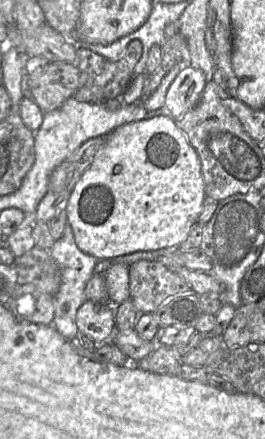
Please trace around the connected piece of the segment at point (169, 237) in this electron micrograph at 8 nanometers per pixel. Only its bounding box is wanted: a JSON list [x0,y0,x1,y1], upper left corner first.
[65,113,206,262]

